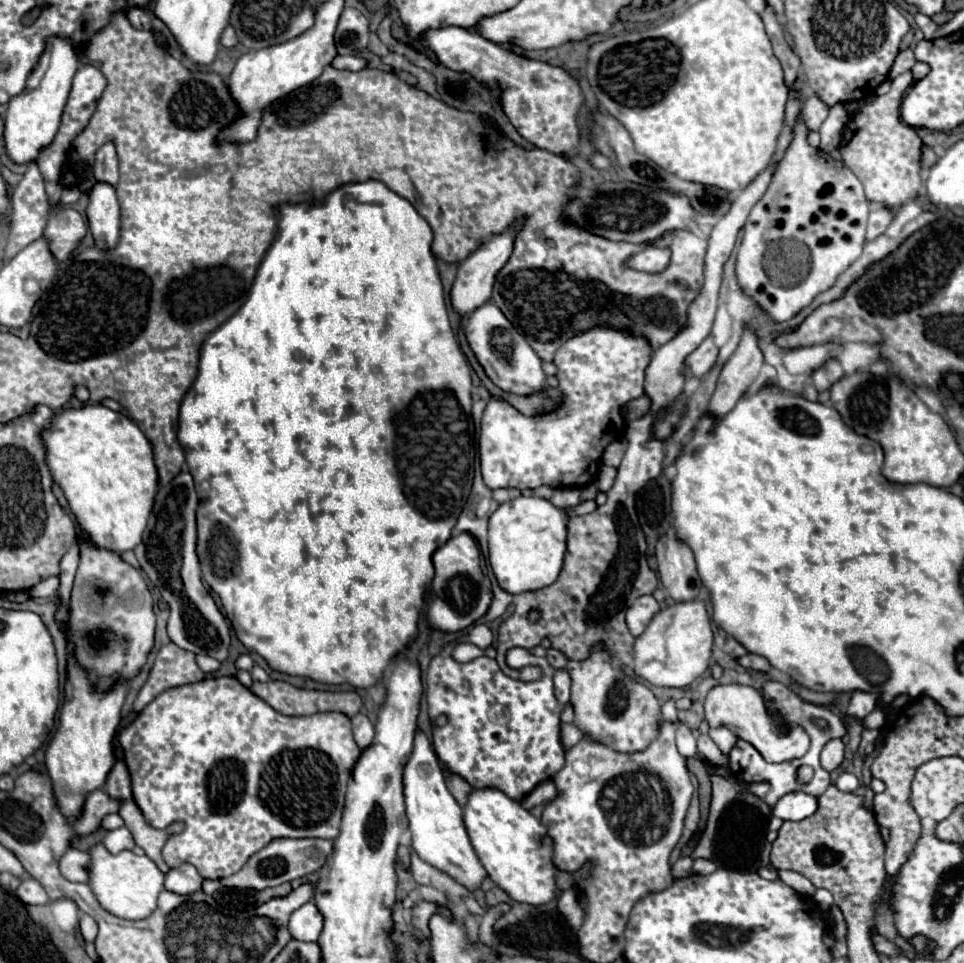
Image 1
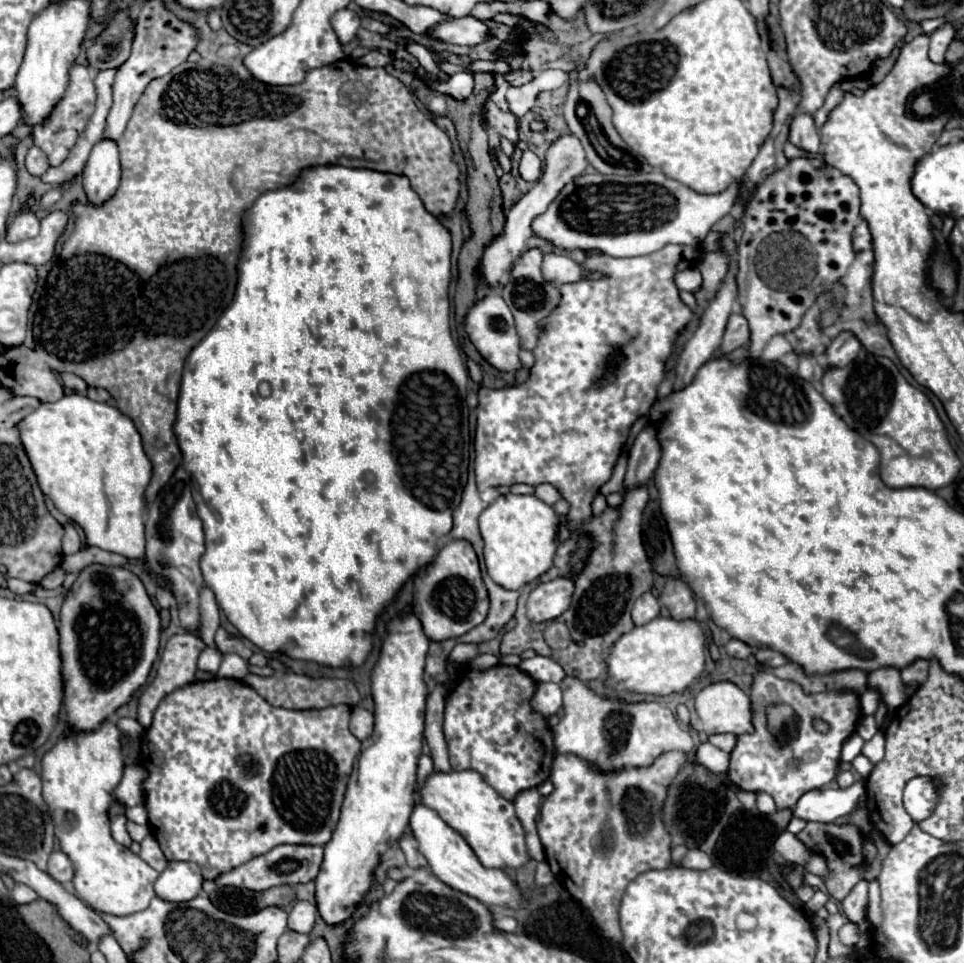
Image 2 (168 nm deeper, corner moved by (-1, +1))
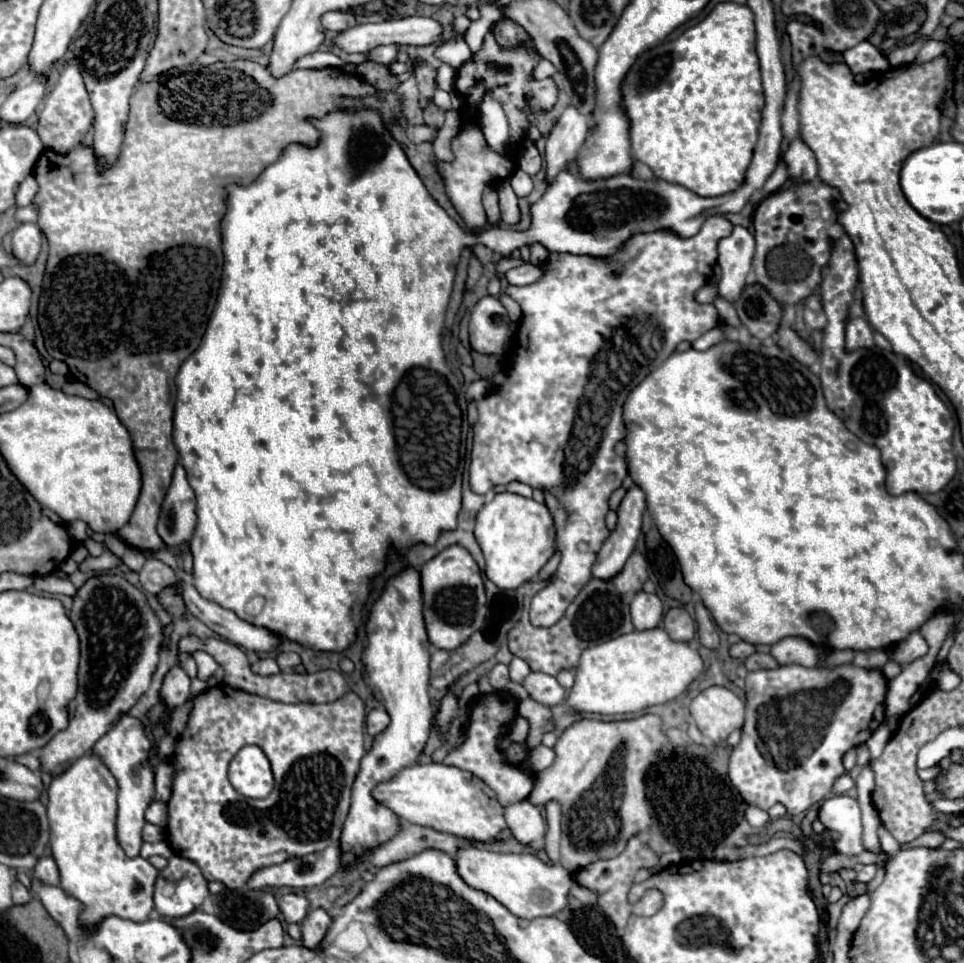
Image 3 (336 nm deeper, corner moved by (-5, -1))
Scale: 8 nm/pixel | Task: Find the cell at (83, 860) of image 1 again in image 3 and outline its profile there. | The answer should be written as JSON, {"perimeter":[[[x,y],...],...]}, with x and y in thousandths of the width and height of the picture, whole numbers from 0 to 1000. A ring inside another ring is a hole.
{"perimeter":[[[45,890],[38,894],[36,902],[34,902],[34,909],[40,911],[43,915],[51,917],[51,919],[61,919],[61,902],[59,902],[59,896],[55,894],[55,890]]]}

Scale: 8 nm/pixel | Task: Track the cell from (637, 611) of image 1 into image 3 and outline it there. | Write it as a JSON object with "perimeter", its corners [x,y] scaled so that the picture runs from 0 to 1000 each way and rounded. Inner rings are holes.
{"perimeter":[[[669,614],[661,616],[655,626],[655,641],[657,641],[657,649],[661,655],[682,651],[688,641],[688,628],[684,620],[669,616]]]}

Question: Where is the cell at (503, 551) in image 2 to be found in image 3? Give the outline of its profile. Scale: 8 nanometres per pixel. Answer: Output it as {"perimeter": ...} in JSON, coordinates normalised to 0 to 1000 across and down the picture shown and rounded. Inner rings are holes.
{"perimeter":[[[518,512],[495,533],[493,558],[503,576],[503,597],[520,612],[536,612],[559,597],[561,589],[576,574],[576,541],[565,522],[534,512]]]}

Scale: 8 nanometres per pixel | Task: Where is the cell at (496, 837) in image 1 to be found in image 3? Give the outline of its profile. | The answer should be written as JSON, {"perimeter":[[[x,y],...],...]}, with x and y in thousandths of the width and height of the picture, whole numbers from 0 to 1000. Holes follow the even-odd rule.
{"perimeter":[[[435,792],[418,799],[406,811],[393,813],[393,817],[387,821],[387,828],[424,855],[441,857],[457,865],[470,865],[472,869],[491,875],[520,873],[520,865],[526,861],[522,838],[511,819],[507,819],[497,807],[491,807],[491,803],[464,796],[460,792]]]}

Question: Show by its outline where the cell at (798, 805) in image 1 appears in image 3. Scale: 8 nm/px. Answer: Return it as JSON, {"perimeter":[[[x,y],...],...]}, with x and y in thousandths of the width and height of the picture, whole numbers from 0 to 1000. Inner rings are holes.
{"perimeter":[[[864,826],[856,830],[850,838],[850,853],[858,861],[866,861],[872,867],[868,873],[868,882],[877,882],[874,888],[891,888],[895,884],[893,840],[889,830],[881,826]]]}

